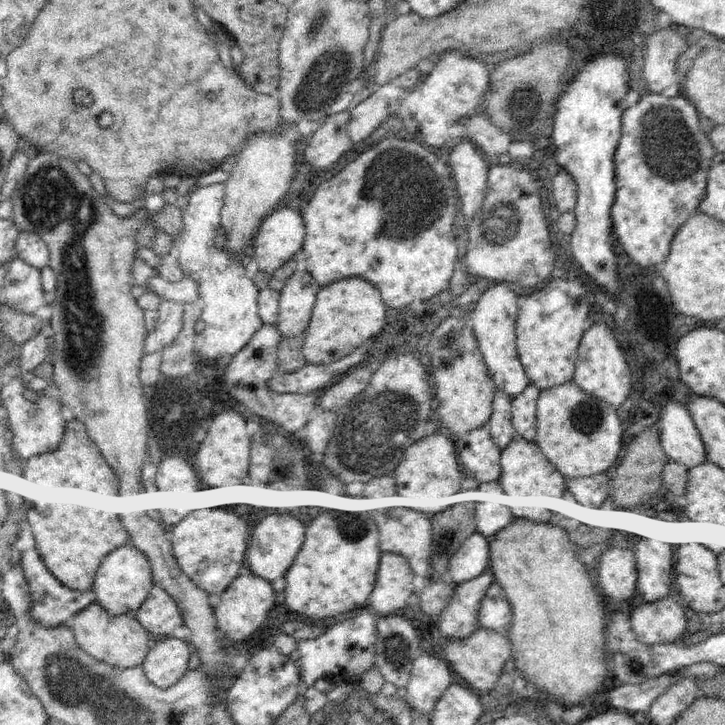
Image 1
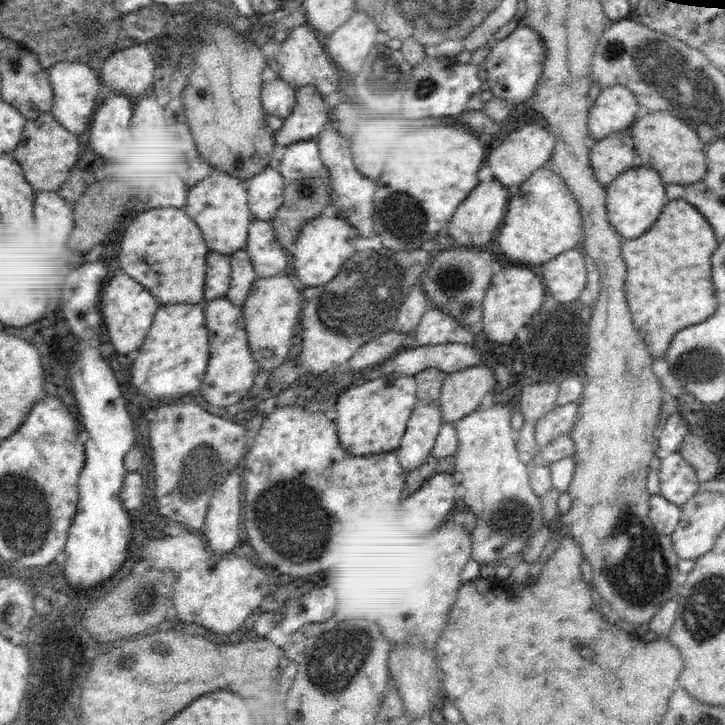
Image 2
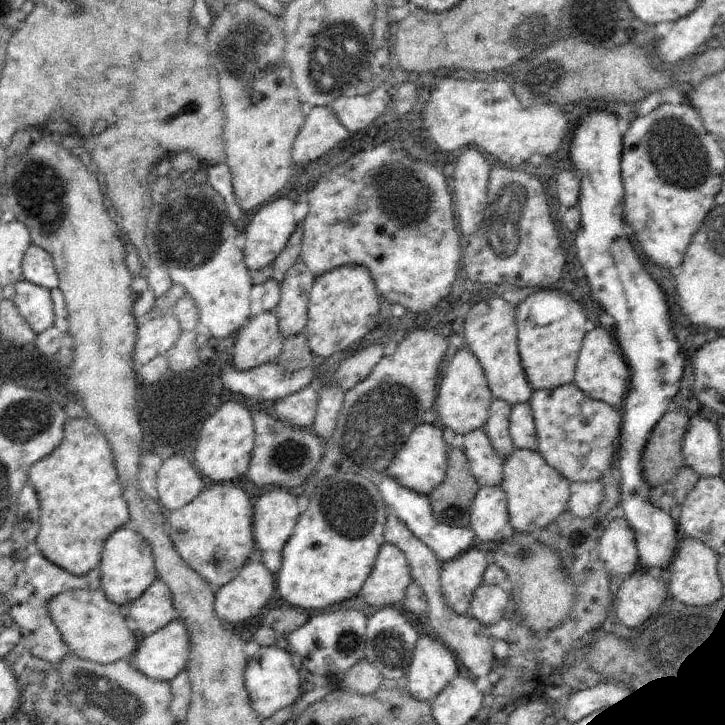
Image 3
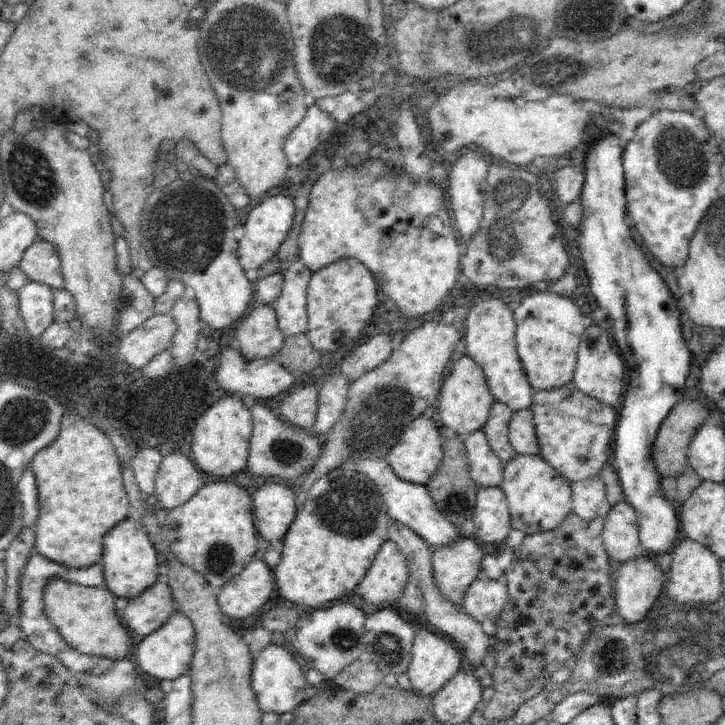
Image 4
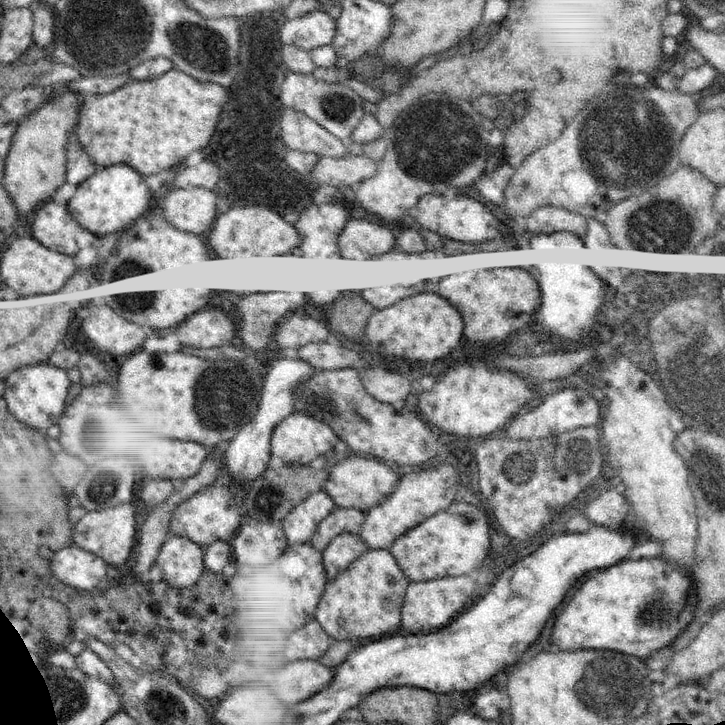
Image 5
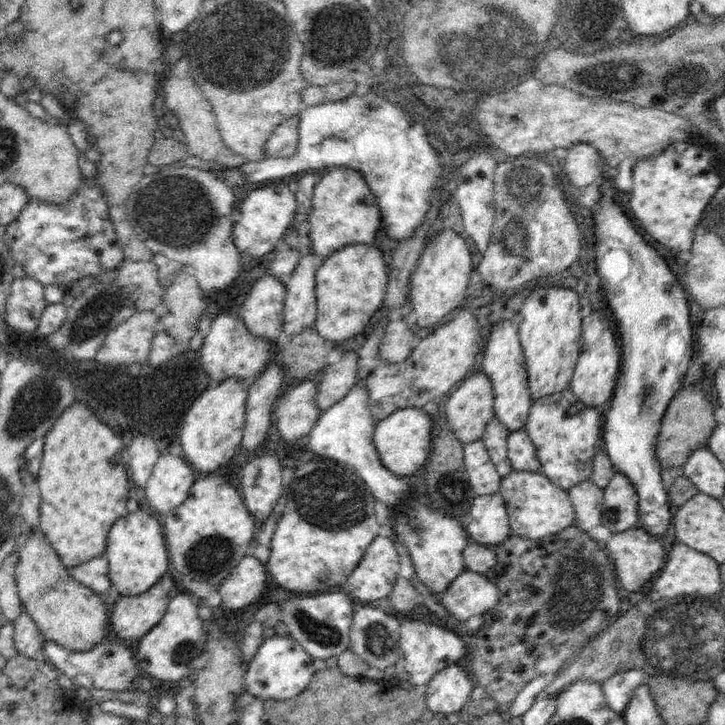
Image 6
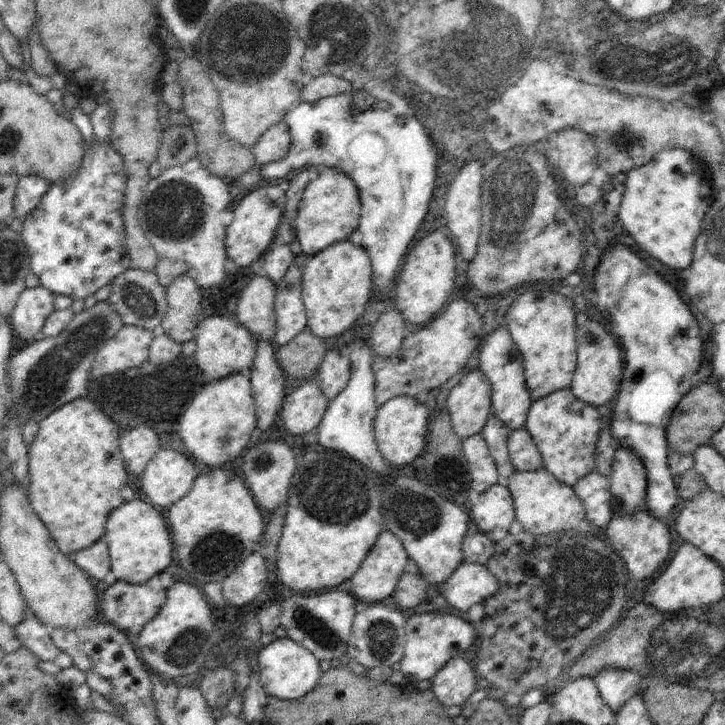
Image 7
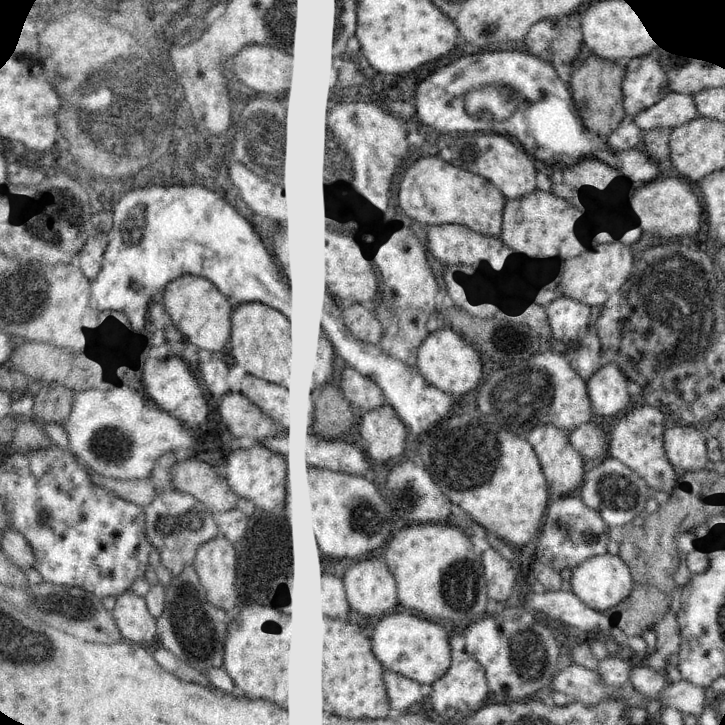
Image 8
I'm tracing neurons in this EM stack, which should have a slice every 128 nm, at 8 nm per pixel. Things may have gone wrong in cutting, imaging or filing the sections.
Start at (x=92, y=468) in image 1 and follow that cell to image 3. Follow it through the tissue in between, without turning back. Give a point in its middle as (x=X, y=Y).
(x=81, y=500)

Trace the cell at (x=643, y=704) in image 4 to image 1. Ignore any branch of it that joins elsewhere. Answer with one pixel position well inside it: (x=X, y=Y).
(x=663, y=713)

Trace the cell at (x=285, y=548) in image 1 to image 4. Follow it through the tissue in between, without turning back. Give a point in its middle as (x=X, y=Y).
(x=275, y=507)

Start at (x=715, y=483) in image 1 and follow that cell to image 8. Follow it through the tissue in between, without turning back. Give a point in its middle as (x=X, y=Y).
(x=699, y=146)

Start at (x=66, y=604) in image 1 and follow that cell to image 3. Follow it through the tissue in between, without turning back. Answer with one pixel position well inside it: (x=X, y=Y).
(x=42, y=581)

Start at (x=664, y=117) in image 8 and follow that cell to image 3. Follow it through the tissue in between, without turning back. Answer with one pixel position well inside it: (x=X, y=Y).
(x=702, y=447)

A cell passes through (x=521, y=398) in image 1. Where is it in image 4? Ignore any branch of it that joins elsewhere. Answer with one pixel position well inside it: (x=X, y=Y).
(x=523, y=436)

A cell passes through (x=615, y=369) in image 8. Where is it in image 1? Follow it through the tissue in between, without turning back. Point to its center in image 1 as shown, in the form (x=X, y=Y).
(x=496, y=614)

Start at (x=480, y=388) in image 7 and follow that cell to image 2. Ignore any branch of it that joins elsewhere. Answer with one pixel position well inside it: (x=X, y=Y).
(x=270, y=310)

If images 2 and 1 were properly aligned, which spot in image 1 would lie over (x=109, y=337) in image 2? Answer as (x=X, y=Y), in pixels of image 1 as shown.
(x=611, y=336)

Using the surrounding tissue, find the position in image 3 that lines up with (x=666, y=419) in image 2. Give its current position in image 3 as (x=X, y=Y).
(x=54, y=362)

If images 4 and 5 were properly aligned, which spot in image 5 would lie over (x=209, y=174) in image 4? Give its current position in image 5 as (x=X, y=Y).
(x=492, y=149)

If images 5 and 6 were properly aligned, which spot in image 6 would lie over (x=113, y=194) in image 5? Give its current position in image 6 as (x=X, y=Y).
(x=131, y=554)

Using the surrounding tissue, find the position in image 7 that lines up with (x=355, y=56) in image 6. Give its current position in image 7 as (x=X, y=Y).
(x=355, y=59)

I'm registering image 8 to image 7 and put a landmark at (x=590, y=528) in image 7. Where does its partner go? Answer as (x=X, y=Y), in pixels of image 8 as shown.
(x=638, y=253)

